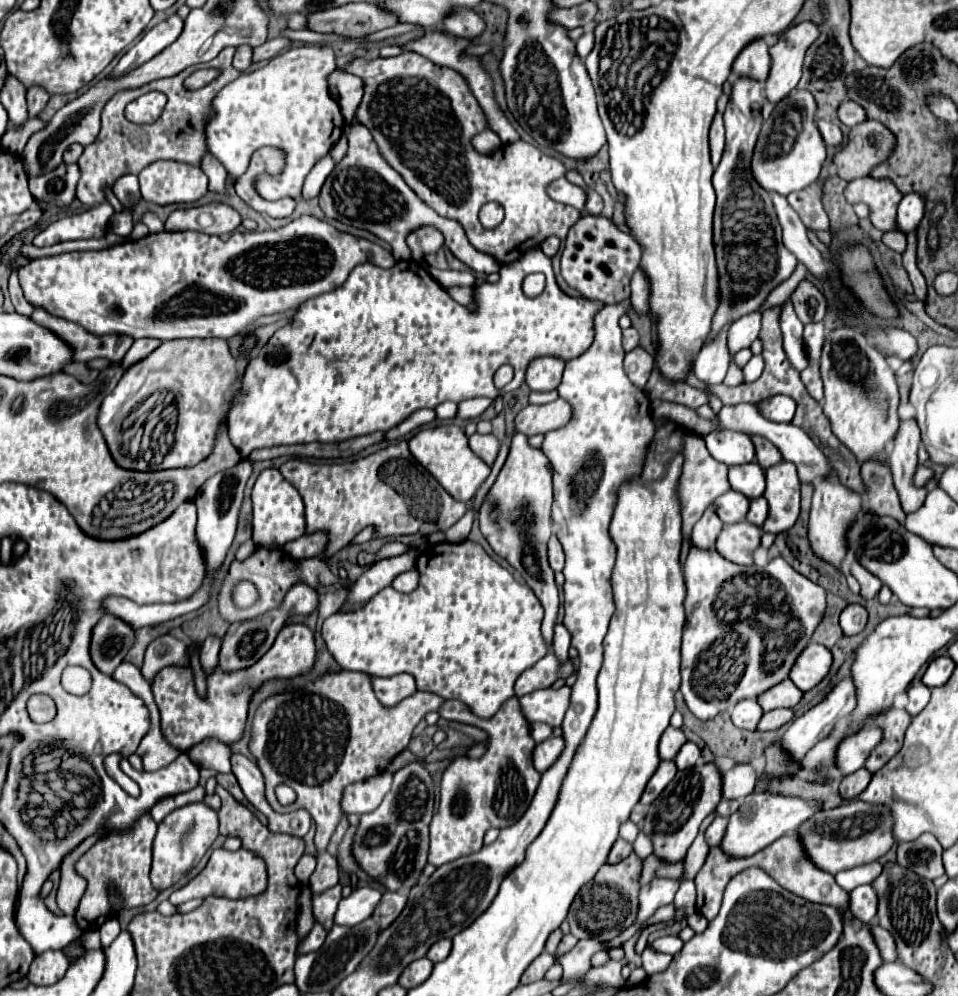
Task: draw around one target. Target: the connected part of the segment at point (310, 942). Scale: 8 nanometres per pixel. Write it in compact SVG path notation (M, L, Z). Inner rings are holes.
M314 923L314 929L310 931L310 935L298 945L298 953L310 953L310 951L320 949L320 945L324 943L324 939L326 939L326 931L322 929L322 925Z

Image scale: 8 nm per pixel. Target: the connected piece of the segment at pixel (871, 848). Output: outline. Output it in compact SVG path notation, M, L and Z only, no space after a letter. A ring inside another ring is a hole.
M852 801L848 805L840 805L836 809L818 811L810 821L804 821L796 835L804 847L806 857L822 871L836 875L838 871L858 867L870 861L880 859L894 843L892 837L892 819L890 811L880 805L866 805L860 801Z

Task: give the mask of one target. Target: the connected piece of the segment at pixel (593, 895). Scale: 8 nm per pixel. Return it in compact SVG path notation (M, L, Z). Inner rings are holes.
M636 853L622 859L616 865L604 865L592 881L588 881L576 895L570 913L568 923L574 937L596 937L596 939L614 939L620 931L628 929L636 917L638 909L638 877L640 877L642 861L638 861Z

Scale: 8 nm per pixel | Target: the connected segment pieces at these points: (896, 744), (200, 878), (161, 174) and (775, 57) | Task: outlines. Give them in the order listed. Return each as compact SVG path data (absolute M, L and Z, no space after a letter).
M890 709L890 711L886 711L886 715L882 719L868 723L868 727L880 725L884 729L882 743L872 751L872 755L868 757L868 761L864 765L870 773L880 771L900 751L902 739L904 739L904 733L906 733L910 721L912 721L912 717L904 709Z
M218 847L212 851L208 865L190 883L186 883L178 891L174 891L170 895L170 901L174 905L180 905L194 897L208 897L208 895L244 899L248 895L258 895L264 889L266 889L266 865L264 865L262 857L258 857L256 853L248 853L248 849L242 849L242 847L238 851L228 851L224 847Z
M154 161L138 177L144 201L154 205L194 203L208 191L204 171L180 161Z
M804 21L784 31L784 37L770 47L772 69L766 79L766 97L772 103L780 101L798 85L806 49L810 49L814 39L818 39L818 25L814 21Z

